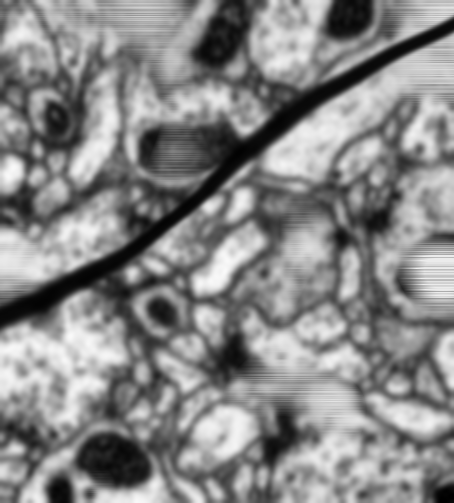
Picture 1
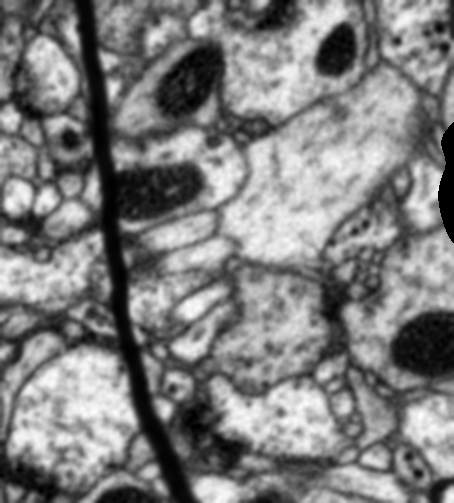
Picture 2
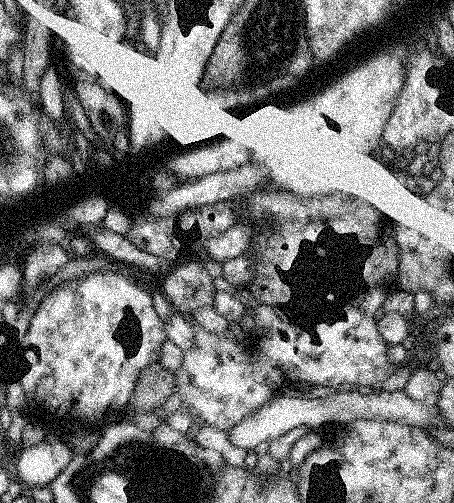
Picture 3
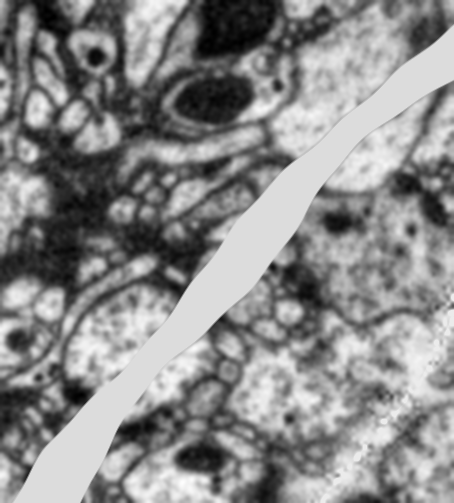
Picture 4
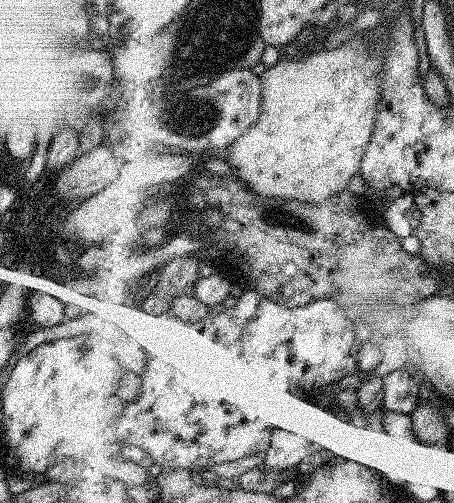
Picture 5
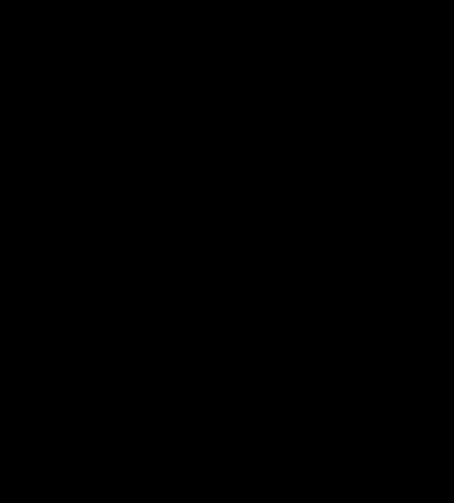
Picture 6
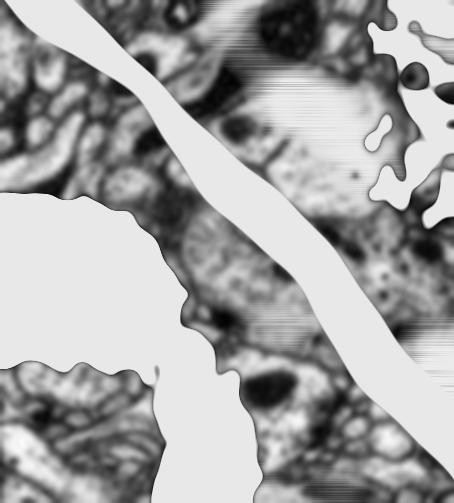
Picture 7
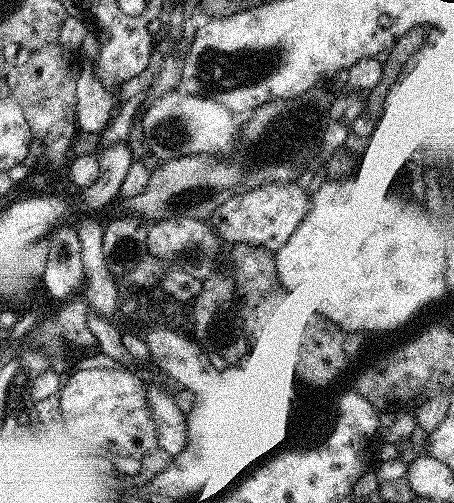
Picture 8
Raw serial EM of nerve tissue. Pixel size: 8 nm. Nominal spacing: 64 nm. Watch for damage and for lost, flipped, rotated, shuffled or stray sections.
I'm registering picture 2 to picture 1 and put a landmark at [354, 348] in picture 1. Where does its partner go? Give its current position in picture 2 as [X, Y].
[336, 418]

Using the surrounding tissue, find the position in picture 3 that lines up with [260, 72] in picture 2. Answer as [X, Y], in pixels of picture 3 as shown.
[349, 19]

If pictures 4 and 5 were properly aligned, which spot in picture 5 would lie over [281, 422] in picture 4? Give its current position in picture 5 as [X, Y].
[181, 440]

